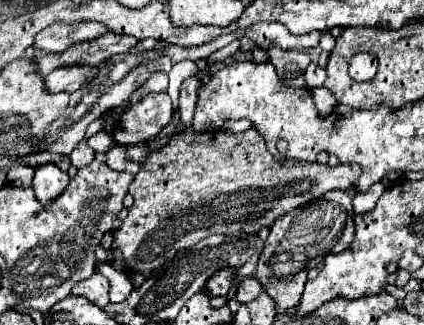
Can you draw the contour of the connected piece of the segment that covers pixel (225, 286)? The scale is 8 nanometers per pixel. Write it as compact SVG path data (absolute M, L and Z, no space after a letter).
M224 267L224 269L216 271L210 277L210 281L206 283L206 293L208 295L226 295L232 281L236 279L236 273L238 273L238 269L234 269L234 267Z

